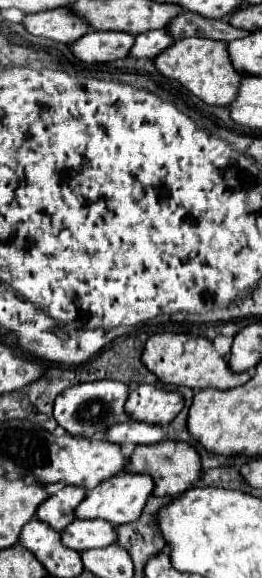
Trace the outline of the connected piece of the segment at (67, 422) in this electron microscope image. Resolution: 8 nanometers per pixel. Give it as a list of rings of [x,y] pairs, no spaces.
[[[97,380],[87,384],[77,384],[67,388],[67,392],[61,392],[55,400],[53,416],[61,428],[65,428],[71,436],[83,436],[83,438],[103,438],[105,432],[121,422],[131,420],[125,412],[125,402],[129,396],[129,386],[119,380]]]

